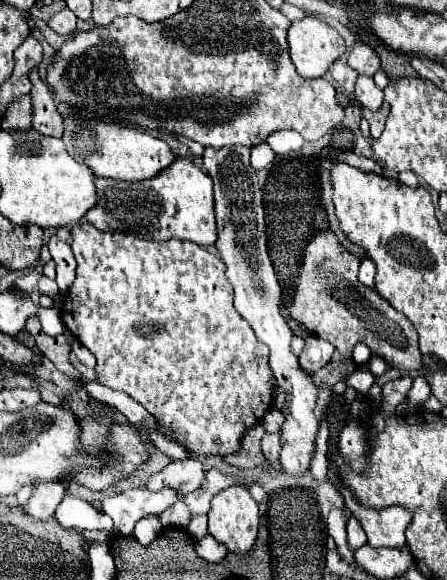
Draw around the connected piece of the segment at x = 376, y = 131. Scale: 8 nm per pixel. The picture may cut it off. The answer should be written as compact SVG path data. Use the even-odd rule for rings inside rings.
M383 102L383 106L379 110L375 110L375 112L373 110L363 110L363 116L371 124L371 136L373 138L379 138L381 132L383 132L383 128L385 128L385 120L389 116L389 104Z

